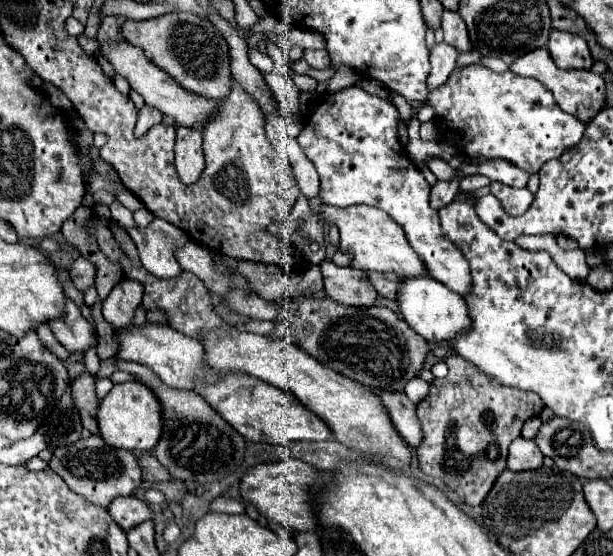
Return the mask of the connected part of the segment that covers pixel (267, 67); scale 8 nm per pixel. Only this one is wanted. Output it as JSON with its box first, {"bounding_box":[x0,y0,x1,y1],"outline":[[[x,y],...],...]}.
{"bounding_box":[248,46,272,74],"outline":[[[248,46],[248,58],[250,58],[250,64],[256,66],[262,74],[270,74],[272,72],[272,58],[266,54],[266,52],[260,52],[258,48],[250,48]]]}

